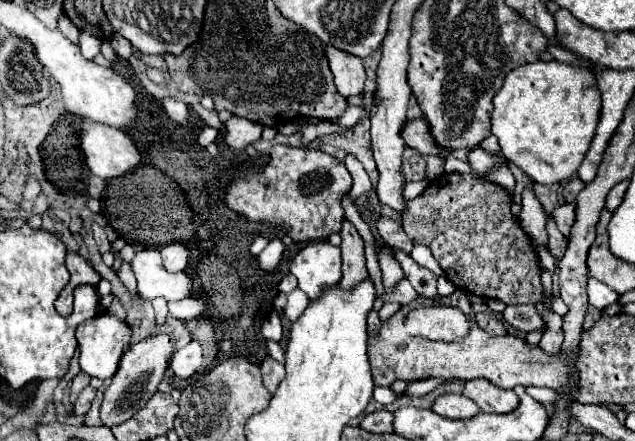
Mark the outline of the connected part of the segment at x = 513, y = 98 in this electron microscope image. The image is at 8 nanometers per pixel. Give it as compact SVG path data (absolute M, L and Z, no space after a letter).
M556 59L520 65L506 75L504 85L494 95L492 103L494 103L492 133L498 137L502 153L508 161L516 163L532 181L544 185L560 183L576 175L594 137L594 129L600 117L600 103L602 103L600 89L596 87L596 77L590 69L560 63Z

